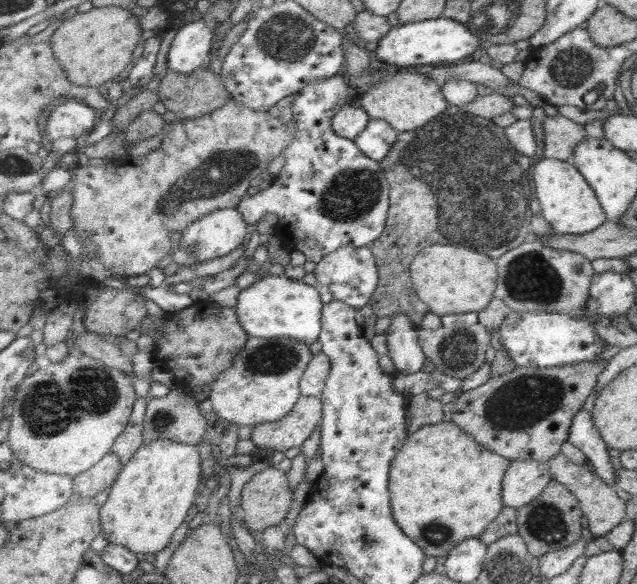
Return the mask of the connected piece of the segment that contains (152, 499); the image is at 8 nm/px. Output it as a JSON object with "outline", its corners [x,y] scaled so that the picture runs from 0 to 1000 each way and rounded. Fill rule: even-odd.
{"outline":[[[272,752],[228,760],[198,795],[171,856],[159,870],[163,918],[171,930],[188,932],[209,945],[246,949],[268,935],[275,911],[312,868],[320,824],[320,779],[316,764]]]}

